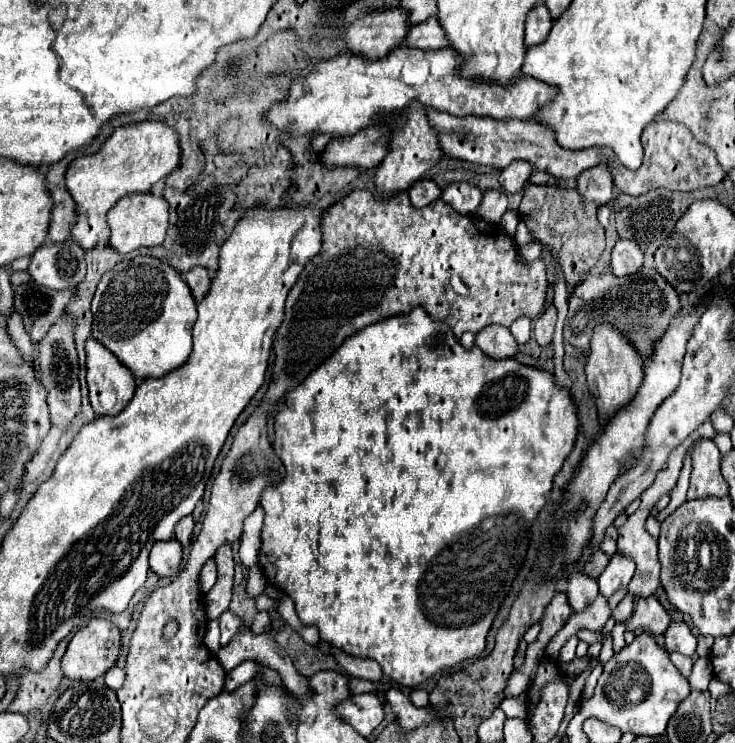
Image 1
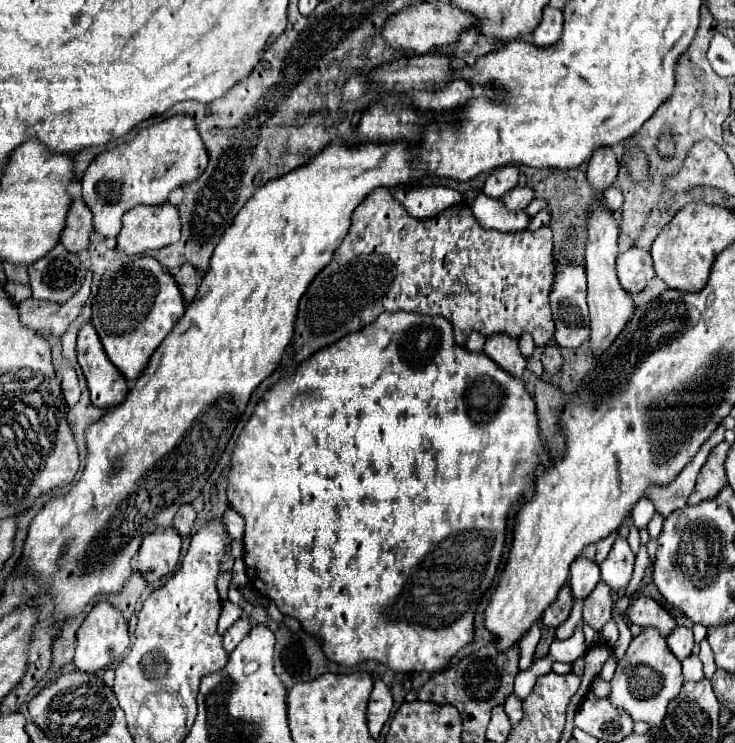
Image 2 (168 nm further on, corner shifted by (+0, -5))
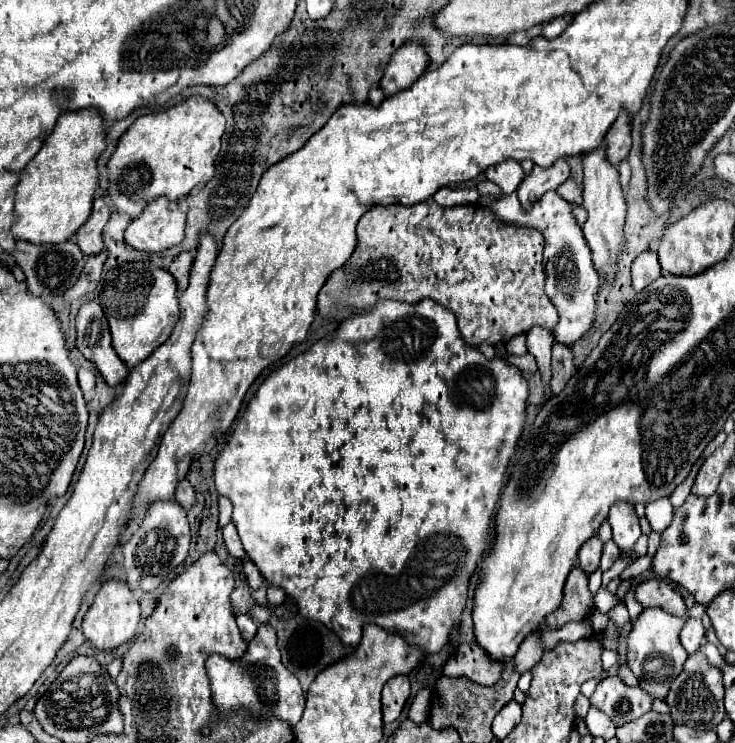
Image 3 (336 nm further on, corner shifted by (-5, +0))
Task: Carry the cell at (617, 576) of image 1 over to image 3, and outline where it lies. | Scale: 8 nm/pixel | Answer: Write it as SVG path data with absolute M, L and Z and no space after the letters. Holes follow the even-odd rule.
M617 502L611 506L609 510L609 524L613 528L613 542L621 548L621 550L631 550L637 542L637 538L641 536L641 528L639 528L639 518L635 514L633 504L625 504L625 502Z

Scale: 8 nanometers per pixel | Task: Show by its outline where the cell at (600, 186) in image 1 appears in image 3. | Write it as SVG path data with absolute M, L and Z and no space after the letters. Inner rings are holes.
M621 112L615 124L611 126L611 132L605 136L605 152L611 164L619 164L623 158L627 158L631 150L631 116L627 112Z

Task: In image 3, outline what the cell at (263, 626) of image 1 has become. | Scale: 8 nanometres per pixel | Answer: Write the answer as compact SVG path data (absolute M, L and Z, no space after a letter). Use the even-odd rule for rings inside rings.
M261 624L255 640L251 640L245 660L227 660L223 656L211 656L207 660L207 672L213 690L213 702L219 714L229 710L247 708L257 716L279 716L287 724L297 724L305 706L305 694L299 686L299 680L283 666L281 654L277 650L277 634L269 624Z

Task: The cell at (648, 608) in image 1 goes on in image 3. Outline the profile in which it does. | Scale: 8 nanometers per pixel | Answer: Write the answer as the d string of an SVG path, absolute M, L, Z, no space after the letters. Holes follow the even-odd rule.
M659 578L643 580L637 584L635 594L637 594L637 600L643 604L643 608L657 606L673 616L687 618L687 606L683 602L683 596L665 580L659 580Z

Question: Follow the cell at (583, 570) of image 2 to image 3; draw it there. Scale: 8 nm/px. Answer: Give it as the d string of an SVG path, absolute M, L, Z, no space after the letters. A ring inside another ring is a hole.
M591 536L591 540L587 540L587 544L583 544L583 548L579 550L579 566L591 574L599 568L599 558L601 558L601 548L603 542L599 536Z

